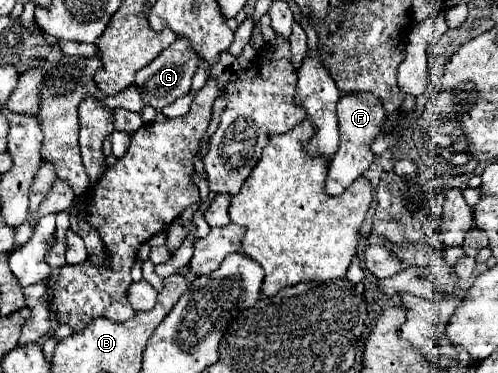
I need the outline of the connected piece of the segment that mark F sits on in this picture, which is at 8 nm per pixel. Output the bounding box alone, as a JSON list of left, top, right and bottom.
[325,93,395,195]

